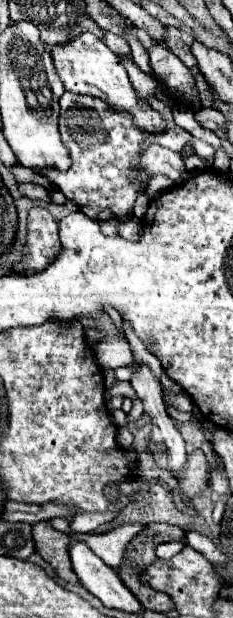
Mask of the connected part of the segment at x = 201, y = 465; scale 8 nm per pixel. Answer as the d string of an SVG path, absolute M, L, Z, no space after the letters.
M194 450L188 456L188 462L180 476L180 488L188 498L192 498L200 490L204 490L206 484L208 484L208 460L202 450Z

